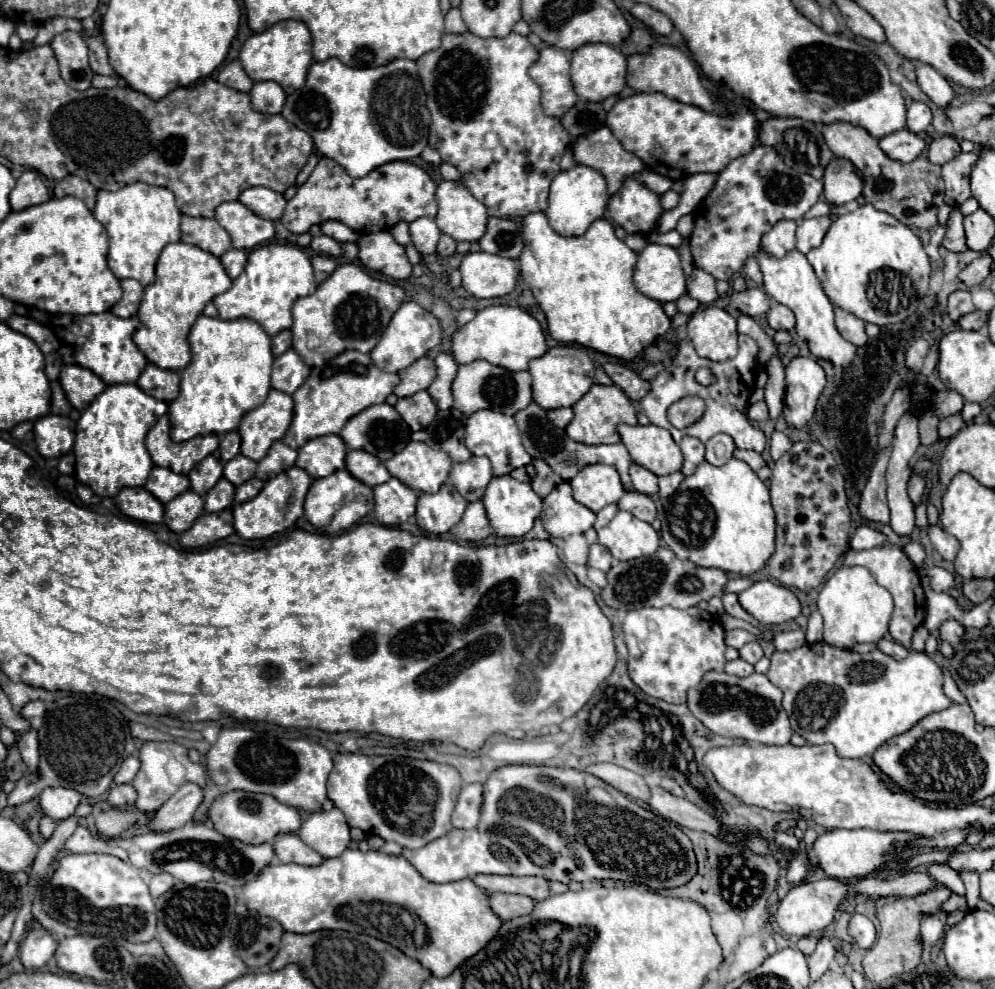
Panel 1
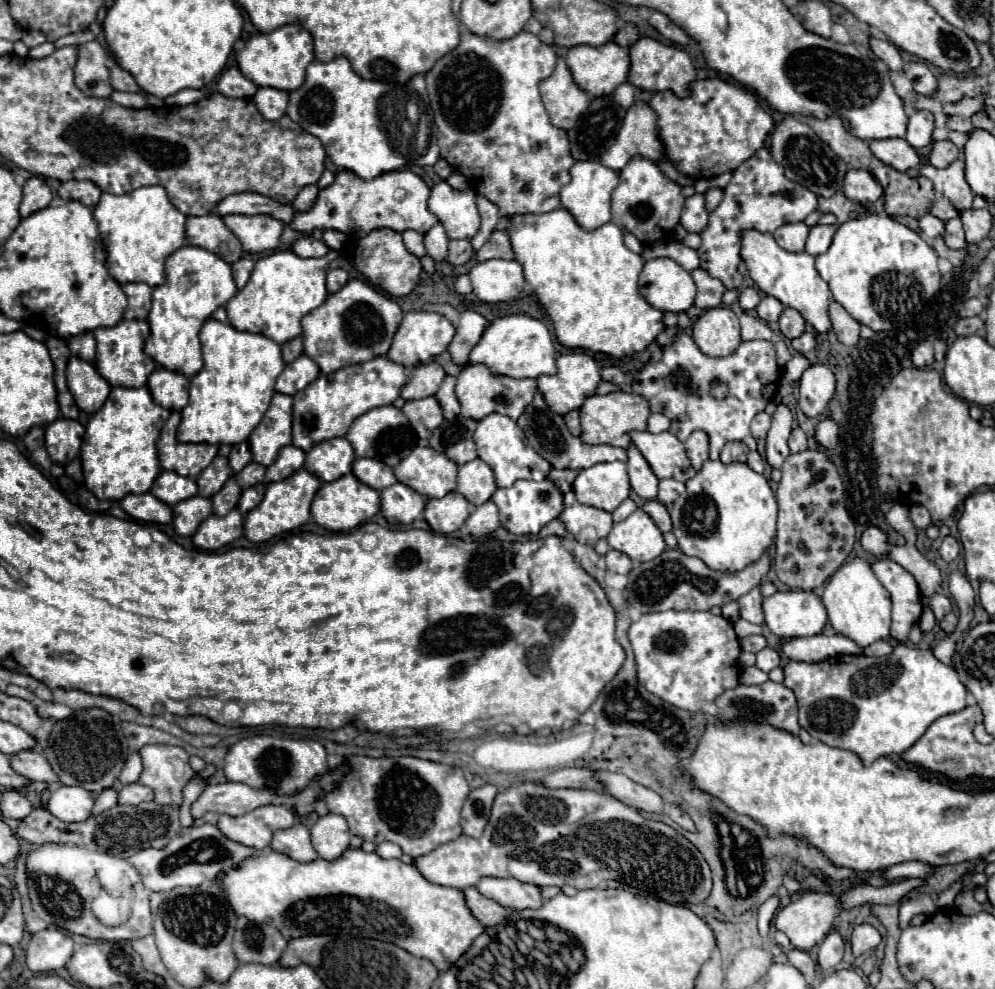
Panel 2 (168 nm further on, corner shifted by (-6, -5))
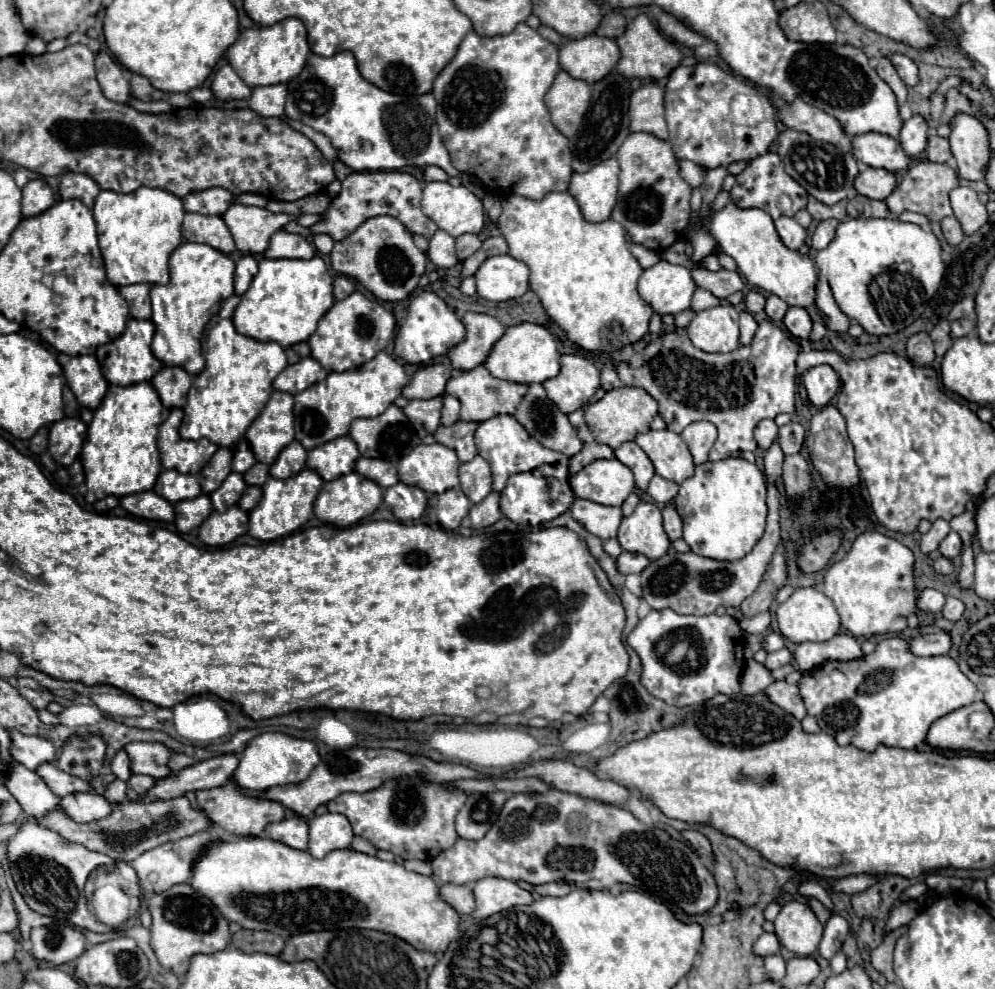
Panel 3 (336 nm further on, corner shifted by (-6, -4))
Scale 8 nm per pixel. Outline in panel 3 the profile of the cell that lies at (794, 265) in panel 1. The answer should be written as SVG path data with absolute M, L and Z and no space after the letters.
M728 192L718 194L712 210L714 214L708 222L708 230L716 238L718 246L722 246L722 252L736 260L740 272L746 276L746 280L752 286L780 296L786 304L796 304L802 308L814 304L816 282L818 282L818 270L814 258L810 254L804 256L798 250L786 248L776 234L772 218L764 210L736 208Z

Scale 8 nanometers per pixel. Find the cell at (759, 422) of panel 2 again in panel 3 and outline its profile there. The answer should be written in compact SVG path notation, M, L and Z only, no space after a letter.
M770 418L758 422L758 426L756 426L756 430L754 430L754 436L756 436L758 446L760 446L762 450L766 450L766 448L778 438L778 426L776 426L776 422L770 420Z

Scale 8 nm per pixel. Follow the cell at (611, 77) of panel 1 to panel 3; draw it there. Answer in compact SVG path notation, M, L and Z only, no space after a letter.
M590 34L580 40L568 40L560 50L560 58L562 70L572 78L582 78L584 82L594 84L614 70L620 50L616 40Z

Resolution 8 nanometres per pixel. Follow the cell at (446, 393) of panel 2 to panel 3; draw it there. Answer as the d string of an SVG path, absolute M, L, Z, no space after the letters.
M448 392L442 394L442 400L444 400L444 408L442 408L442 424L444 426L450 426L454 422L460 420L460 402L450 396Z

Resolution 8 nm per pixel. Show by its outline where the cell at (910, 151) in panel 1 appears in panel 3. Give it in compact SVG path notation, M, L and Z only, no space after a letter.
M868 132L856 136L852 140L852 152L856 160L872 168L884 168L888 172L902 172L910 164L910 156L902 150L900 142L886 134Z

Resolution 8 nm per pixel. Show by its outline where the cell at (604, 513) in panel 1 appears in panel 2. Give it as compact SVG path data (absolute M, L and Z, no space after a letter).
M626 499L626 501L622 501L622 503L620 503L620 507L612 511L614 523L620 523L622 519L626 519L626 517L628 517L630 513L634 513L634 511L636 511L636 503L634 503L632 499Z

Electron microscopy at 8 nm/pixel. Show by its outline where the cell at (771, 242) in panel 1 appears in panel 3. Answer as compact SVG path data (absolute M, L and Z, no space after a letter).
M780 216L774 224L776 224L778 236L780 236L780 240L784 242L786 248L798 250L798 248L804 244L804 240L806 240L806 230L804 230L794 218Z

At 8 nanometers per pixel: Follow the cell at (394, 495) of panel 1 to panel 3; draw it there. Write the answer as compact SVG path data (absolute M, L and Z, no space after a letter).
M398 482L384 490L384 504L392 510L392 514L398 520L410 522L410 520L418 520L424 514L428 496L426 496L426 492L422 492L416 486Z

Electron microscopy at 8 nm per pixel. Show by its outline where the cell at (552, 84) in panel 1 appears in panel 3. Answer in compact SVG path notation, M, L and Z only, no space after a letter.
M560 70L554 78L554 84L546 92L544 102L550 110L554 126L566 138L572 138L590 106L590 86L588 82L570 78L570 74Z

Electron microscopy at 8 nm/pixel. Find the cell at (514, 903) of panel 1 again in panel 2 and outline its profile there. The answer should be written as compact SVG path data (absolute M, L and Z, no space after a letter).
M466 887L466 889L462 889L462 893L464 893L468 909L484 927L488 927L488 925L494 927L494 923L498 923L498 919L506 919L508 909L498 907L498 903L480 895L480 891L476 887Z

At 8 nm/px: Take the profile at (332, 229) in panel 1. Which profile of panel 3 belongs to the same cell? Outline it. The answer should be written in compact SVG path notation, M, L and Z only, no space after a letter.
M318 234L314 236L314 246L320 254L330 254L334 248L334 238L330 238L328 234Z

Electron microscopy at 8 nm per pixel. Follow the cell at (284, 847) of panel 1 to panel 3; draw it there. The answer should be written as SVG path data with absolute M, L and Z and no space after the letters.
M290 816L282 822L268 824L266 838L278 840L296 850L308 850L308 824L300 816Z

